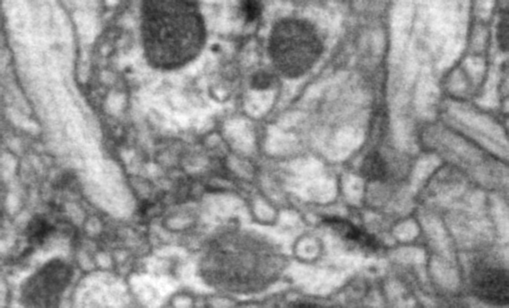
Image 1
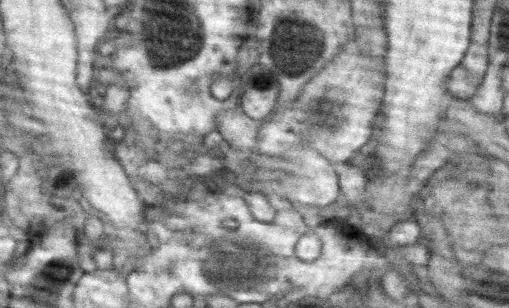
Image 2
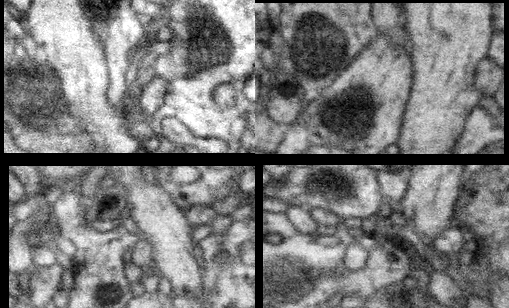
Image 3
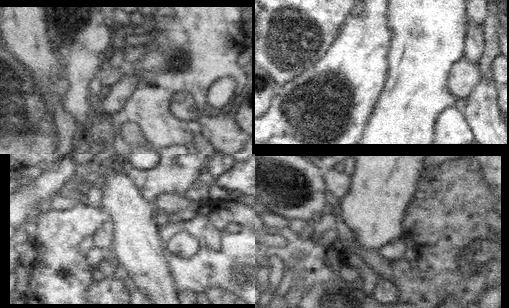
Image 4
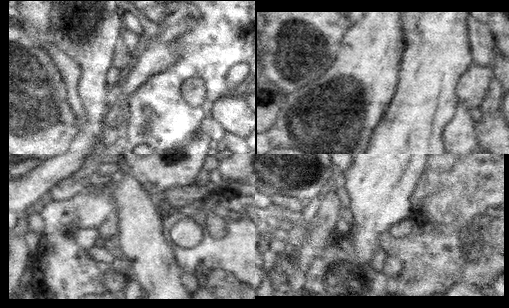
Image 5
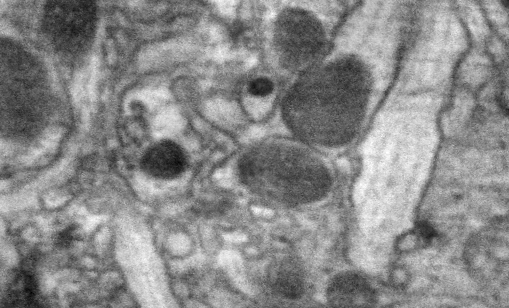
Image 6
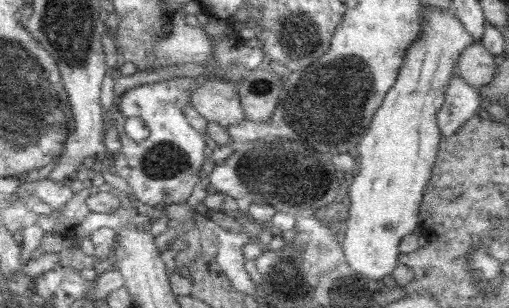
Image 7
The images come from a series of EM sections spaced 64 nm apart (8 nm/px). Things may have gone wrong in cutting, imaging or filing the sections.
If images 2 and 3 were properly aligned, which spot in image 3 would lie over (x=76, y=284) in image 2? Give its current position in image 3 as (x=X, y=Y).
(x=125, y=307)

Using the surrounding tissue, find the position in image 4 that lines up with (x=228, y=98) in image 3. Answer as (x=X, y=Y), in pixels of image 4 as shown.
(x=189, y=108)

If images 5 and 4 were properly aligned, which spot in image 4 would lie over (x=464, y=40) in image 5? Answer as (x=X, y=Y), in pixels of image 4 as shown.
(x=458, y=27)

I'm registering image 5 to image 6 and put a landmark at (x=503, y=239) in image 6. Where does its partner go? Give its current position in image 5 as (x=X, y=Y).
(x=498, y=227)

